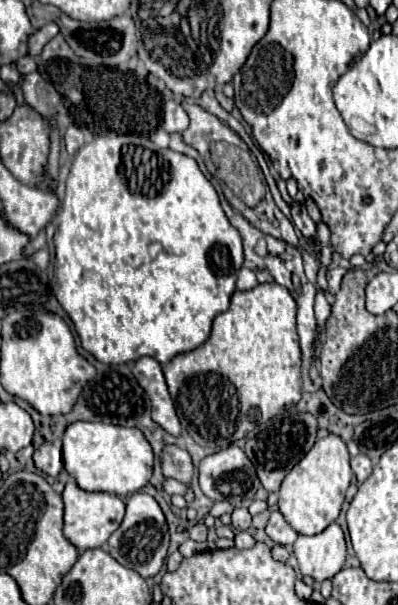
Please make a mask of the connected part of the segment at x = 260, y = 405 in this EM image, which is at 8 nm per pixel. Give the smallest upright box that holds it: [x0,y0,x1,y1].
[163,282,301,448]

